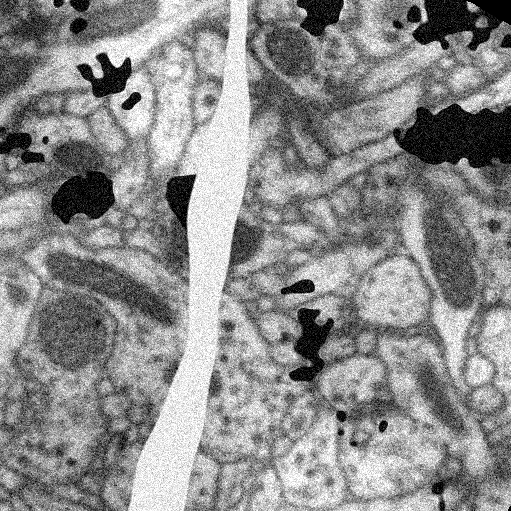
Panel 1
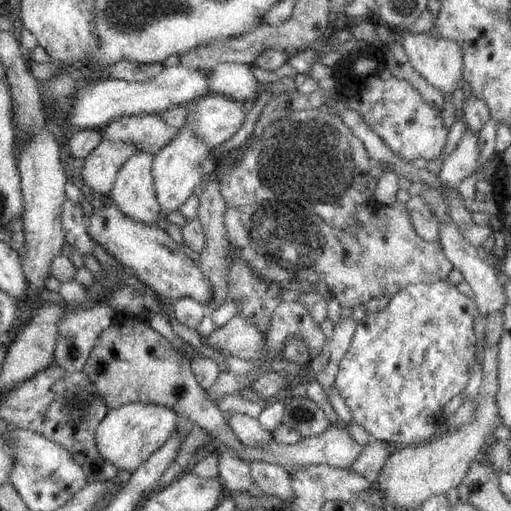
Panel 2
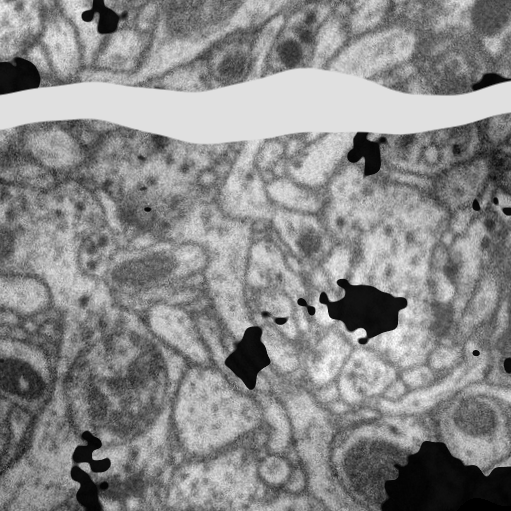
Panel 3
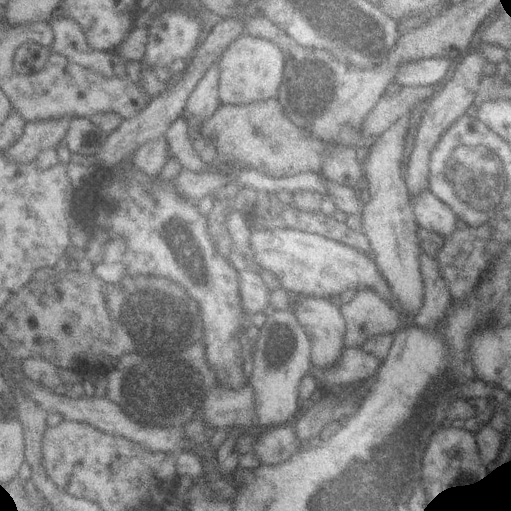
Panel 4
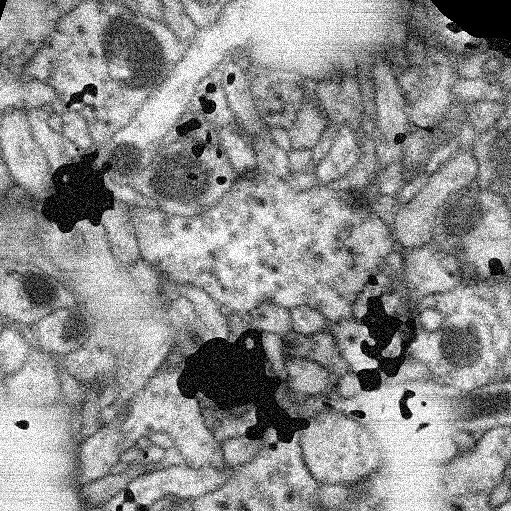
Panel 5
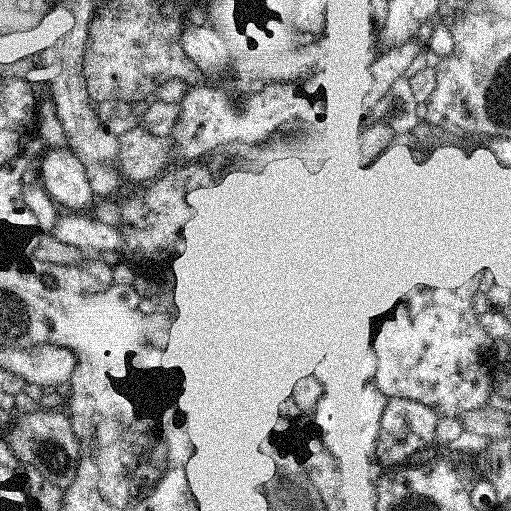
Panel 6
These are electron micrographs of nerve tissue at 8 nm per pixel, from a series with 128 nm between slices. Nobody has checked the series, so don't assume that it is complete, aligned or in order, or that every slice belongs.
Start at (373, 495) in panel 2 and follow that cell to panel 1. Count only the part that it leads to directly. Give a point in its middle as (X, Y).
(310, 476)

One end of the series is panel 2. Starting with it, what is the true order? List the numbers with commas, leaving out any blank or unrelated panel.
2, 4, 1, 5, 6, 3

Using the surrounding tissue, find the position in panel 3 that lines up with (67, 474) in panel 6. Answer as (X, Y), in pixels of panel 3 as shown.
(45, 408)

